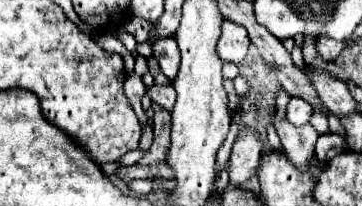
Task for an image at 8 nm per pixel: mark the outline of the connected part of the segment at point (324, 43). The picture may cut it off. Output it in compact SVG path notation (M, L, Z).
M317 39L317 51L321 55L321 59L325 61L333 61L345 47L345 41L335 41L335 39Z

